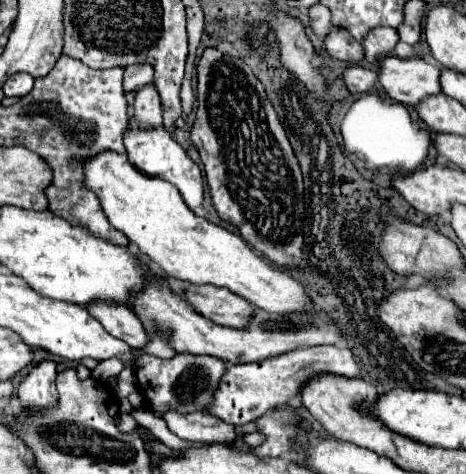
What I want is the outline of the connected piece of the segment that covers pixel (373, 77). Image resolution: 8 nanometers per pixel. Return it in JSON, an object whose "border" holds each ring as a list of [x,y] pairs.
{"border":[[[351,65],[343,71],[343,81],[345,81],[345,87],[349,93],[365,93],[369,91],[375,81],[377,81],[377,73],[371,71],[371,69],[365,69],[365,67],[359,67],[359,65]]]}

